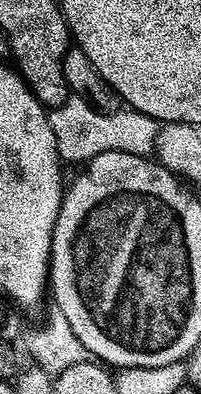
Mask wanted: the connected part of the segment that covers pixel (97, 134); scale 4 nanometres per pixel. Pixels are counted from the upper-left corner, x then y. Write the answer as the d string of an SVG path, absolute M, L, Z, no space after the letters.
M71 94L60 107L49 112L52 133L56 133L58 158L67 164L85 164L100 153L119 151L133 155L153 156L156 151L160 124L158 120L133 109L121 111L97 111L79 95Z

